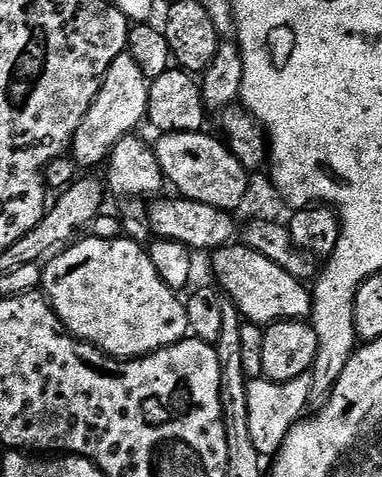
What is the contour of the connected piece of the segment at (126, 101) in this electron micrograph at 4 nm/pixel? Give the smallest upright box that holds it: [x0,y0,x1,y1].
[71,51,149,166]

